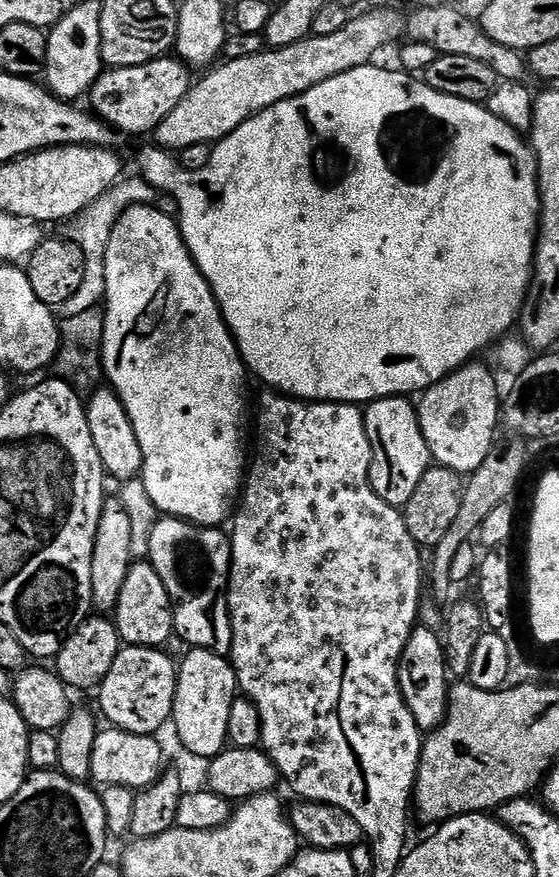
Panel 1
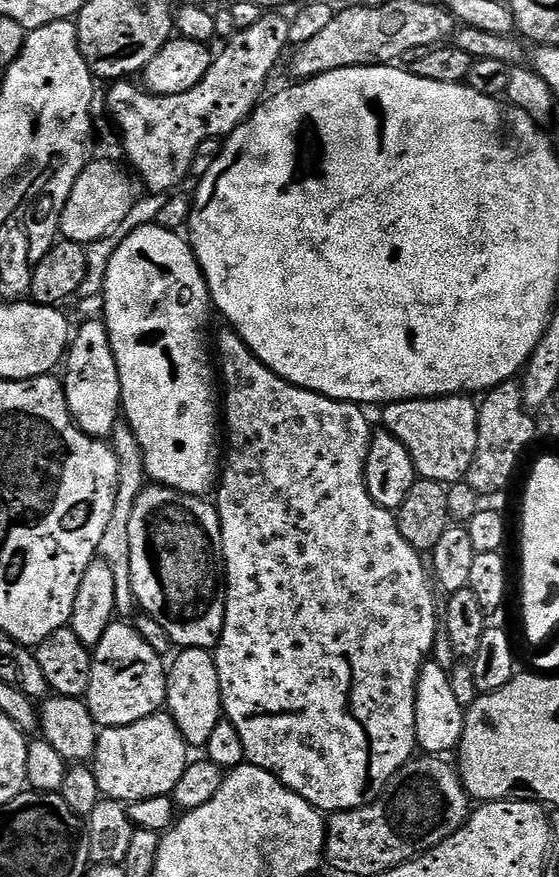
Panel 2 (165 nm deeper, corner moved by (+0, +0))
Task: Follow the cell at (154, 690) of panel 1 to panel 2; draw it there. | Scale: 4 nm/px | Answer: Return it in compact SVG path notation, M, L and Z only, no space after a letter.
M113 622L102 634L102 642L98 642L92 652L92 673L86 703L90 714L100 728L117 728L130 726L147 716L161 711L168 698L168 674L163 668L161 653L155 652L128 622Z

